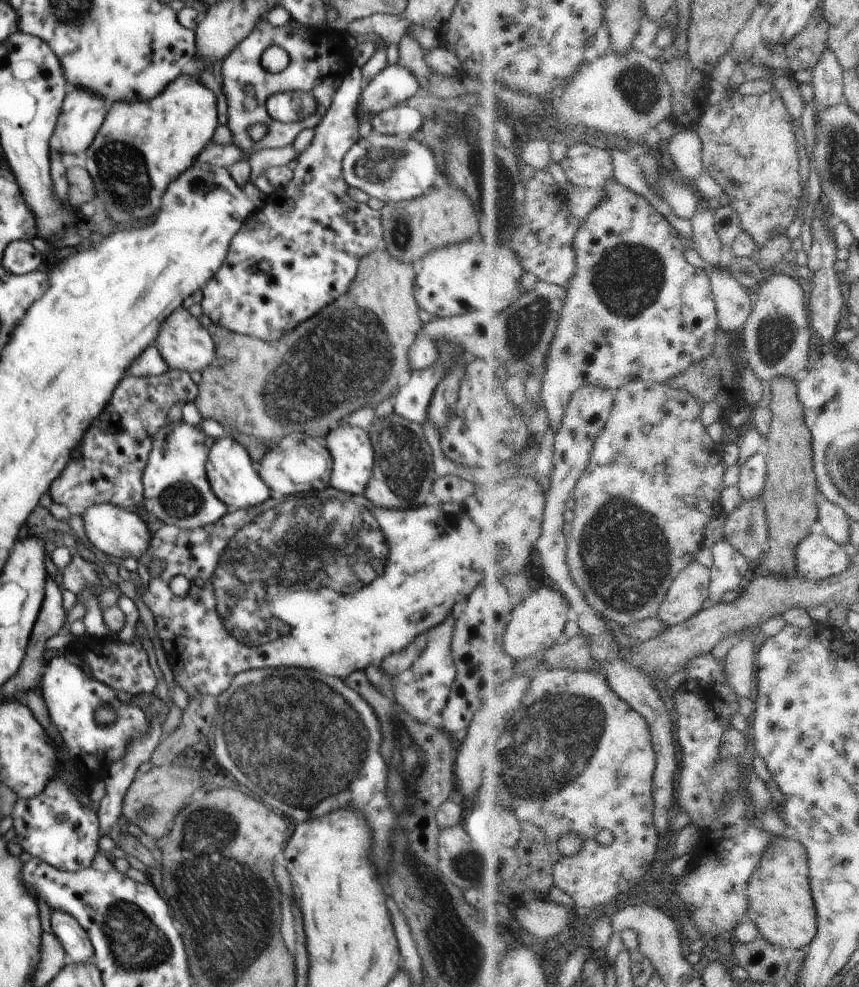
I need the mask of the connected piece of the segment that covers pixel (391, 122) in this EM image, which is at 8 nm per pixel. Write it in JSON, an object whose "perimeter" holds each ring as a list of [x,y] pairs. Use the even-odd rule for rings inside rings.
{"perimeter":[[[398,104],[376,114],[372,117],[371,124],[372,129],[379,134],[411,137],[422,126],[422,120],[424,120],[422,109]]]}

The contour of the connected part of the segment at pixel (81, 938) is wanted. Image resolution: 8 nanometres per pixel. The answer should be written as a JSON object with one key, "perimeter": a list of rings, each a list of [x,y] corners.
{"perimeter":[[[51,910],[52,933],[61,942],[64,950],[74,963],[88,962],[94,956],[93,946],[87,930],[65,910]]]}

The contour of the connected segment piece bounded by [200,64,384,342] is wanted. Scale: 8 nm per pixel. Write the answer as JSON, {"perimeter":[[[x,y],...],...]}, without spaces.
{"perimeter":[[[352,64],[340,79],[328,112],[314,129],[312,143],[297,157],[298,166],[293,171],[292,181],[284,188],[276,188],[268,196],[266,206],[254,210],[232,238],[224,265],[201,289],[202,312],[215,326],[232,333],[251,335],[264,342],[275,342],[300,322],[309,320],[324,306],[346,294],[353,285],[360,260],[383,245],[381,212],[353,200],[342,177],[344,156],[361,139],[354,109],[364,86],[361,69]]]}

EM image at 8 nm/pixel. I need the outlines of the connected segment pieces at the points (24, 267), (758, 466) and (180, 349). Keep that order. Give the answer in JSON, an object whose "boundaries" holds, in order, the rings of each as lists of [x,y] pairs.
{"boundaries":[[[[14,241],[7,247],[1,263],[6,272],[20,276],[34,272],[45,266],[45,255],[38,252],[30,241]]],[[[758,452],[752,456],[748,463],[743,467],[743,474],[739,485],[745,501],[754,500],[754,498],[763,498],[767,486],[767,477],[769,474],[768,456]]],[[[182,305],[164,320],[164,326],[160,328],[160,334],[156,338],[156,348],[158,348],[160,356],[169,369],[182,370],[188,373],[202,372],[216,360],[215,339],[202,326],[201,322]]]]}

